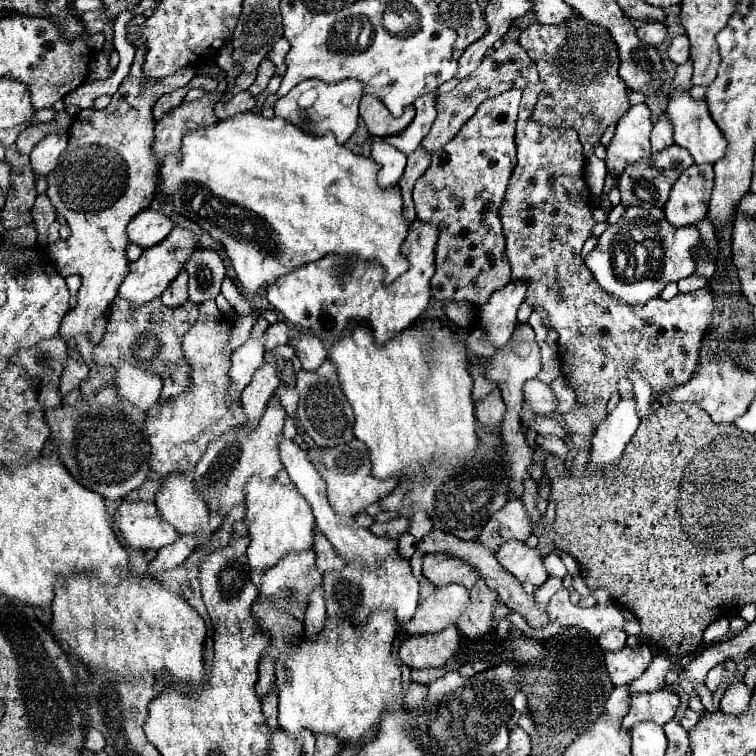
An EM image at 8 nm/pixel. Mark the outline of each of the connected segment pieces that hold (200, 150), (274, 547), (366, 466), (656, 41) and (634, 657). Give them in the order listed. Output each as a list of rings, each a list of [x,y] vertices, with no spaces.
[[[240,113],[240,115],[234,115],[230,119],[224,119],[224,121],[218,121],[210,127],[202,127],[198,131],[192,131],[188,133],[184,139],[182,139],[182,159],[176,161],[168,155],[168,159],[164,161],[162,165],[162,189],[164,189],[164,195],[170,197],[174,209],[178,213],[182,213],[184,217],[192,219],[194,223],[198,223],[202,229],[206,229],[214,241],[218,241],[228,259],[232,261],[232,267],[236,271],[236,277],[238,277],[238,285],[240,285],[240,293],[244,297],[256,293],[258,289],[262,287],[268,287],[272,283],[276,283],[278,277],[284,277],[288,273],[292,273],[296,267],[302,267],[306,263],[312,263],[312,261],[318,261],[322,259],[324,255],[328,253],[336,253],[336,255],[354,255],[358,259],[368,259],[368,261],[374,261],[378,265],[384,267],[386,271],[386,279],[384,283],[392,283],[394,279],[398,279],[406,269],[408,269],[408,261],[404,259],[402,255],[402,243],[406,239],[406,233],[408,233],[408,227],[410,223],[404,219],[402,215],[402,209],[404,209],[404,201],[402,201],[402,191],[398,185],[394,187],[386,187],[382,189],[378,183],[376,183],[376,175],[380,171],[380,165],[374,163],[374,159],[370,157],[364,157],[364,155],[356,155],[352,153],[350,149],[346,149],[344,145],[336,143],[336,139],[332,137],[332,133],[326,133],[322,137],[316,137],[316,135],[308,135],[304,131],[300,131],[300,127],[288,123],[286,119],[282,117],[272,117],[272,119],[264,119],[262,115],[258,113]]]
[[[248,479],[244,485],[246,513],[244,523],[248,525],[248,563],[252,571],[266,571],[274,567],[290,551],[312,549],[314,515],[308,501],[296,491],[294,485],[282,485],[274,479]]]
[[[358,439],[340,443],[338,447],[326,447],[326,449],[314,447],[308,451],[308,459],[312,461],[312,465],[318,469],[318,473],[326,481],[326,493],[328,493],[328,501],[330,501],[332,509],[344,517],[354,517],[358,513],[364,513],[368,505],[378,503],[382,497],[386,497],[398,485],[398,479],[380,481],[380,479],[372,477],[370,453],[366,449],[366,445]]]
[[[646,21],[642,23],[642,27],[636,31],[636,35],[640,37],[640,41],[658,47],[664,39],[666,39],[666,25],[658,23],[658,21]]]
[[[650,645],[624,647],[616,653],[606,653],[606,667],[614,685],[628,685],[638,679],[652,661]]]

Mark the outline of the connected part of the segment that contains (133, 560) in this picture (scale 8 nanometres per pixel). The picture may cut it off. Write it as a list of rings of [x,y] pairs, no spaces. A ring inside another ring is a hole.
[[[126,547],[128,555],[130,555],[130,571],[134,575],[143,575],[148,567],[148,561],[152,561],[156,557],[158,551],[136,551],[132,547]]]

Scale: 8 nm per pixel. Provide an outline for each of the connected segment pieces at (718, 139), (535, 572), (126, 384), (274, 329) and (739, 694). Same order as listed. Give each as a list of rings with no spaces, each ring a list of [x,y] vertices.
[[[674,89],[670,93],[670,101],[666,107],[668,119],[674,129],[674,143],[688,149],[690,155],[694,157],[694,163],[716,163],[716,159],[722,159],[726,153],[726,139],[720,131],[720,127],[714,123],[706,99],[694,99],[690,91],[686,89]]]
[[[508,541],[498,549],[498,561],[500,565],[512,573],[520,583],[532,583],[540,585],[544,579],[548,579],[548,573],[542,563],[542,555],[538,549],[530,549],[522,541]]]
[[[120,363],[116,367],[116,389],[120,399],[130,401],[140,411],[148,411],[160,399],[162,379],[130,363]]]
[[[278,321],[274,325],[268,325],[268,329],[264,333],[264,349],[270,351],[270,349],[274,349],[278,345],[286,345],[290,339],[292,339],[292,335],[290,335],[288,325]]]
[[[732,683],[720,701],[720,711],[732,713],[732,715],[742,715],[748,709],[752,691],[744,683]]]

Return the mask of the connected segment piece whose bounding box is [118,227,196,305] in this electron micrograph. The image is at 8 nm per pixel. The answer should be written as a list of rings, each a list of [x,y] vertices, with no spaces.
[[[174,227],[162,243],[144,249],[138,261],[128,263],[128,275],[124,277],[124,281],[118,289],[118,297],[132,301],[136,305],[144,305],[144,303],[160,297],[164,293],[164,289],[172,283],[172,279],[178,275],[178,271],[184,269],[184,263],[188,261],[188,255],[194,251],[194,247],[196,247],[194,233]]]

